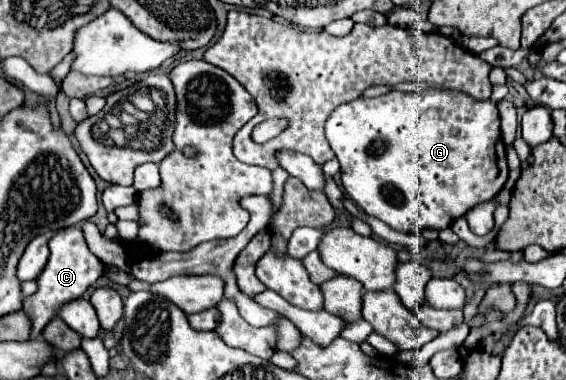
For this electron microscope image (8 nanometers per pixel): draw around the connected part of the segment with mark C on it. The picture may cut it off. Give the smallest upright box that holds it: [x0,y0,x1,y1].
[22,227,104,339]

